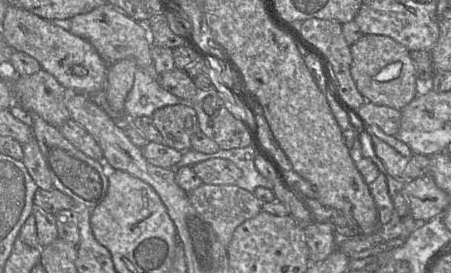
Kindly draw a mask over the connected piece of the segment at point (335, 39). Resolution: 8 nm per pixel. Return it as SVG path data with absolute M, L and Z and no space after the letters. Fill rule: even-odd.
M309 18L299 22L299 29L303 37L327 57L331 76L343 100L356 108L362 106L366 100L351 76L352 56L342 33L342 25L337 21Z

